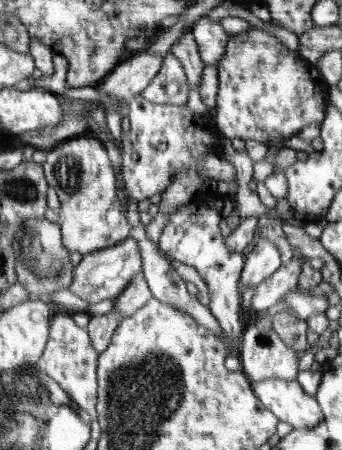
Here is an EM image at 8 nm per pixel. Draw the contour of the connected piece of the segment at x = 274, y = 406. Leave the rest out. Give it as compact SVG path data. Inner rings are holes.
M268 378L253 383L253 391L262 404L278 419L292 425L293 429L316 427L324 415L314 397L307 395L294 379Z

